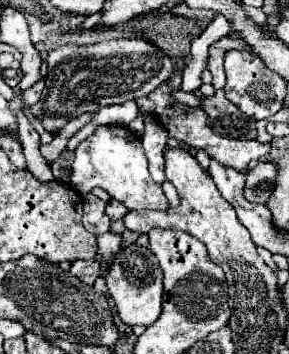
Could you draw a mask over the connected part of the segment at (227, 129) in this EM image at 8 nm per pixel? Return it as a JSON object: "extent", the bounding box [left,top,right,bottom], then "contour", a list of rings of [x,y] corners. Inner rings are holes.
{"extent":[200,90,256,140],"contour":[[[216,90],[216,94],[206,96],[200,102],[200,108],[204,108],[212,120],[212,130],[216,134],[234,140],[256,138],[256,122],[244,116],[244,112],[240,112],[240,108],[236,108],[232,102],[228,102],[222,90]]]}

